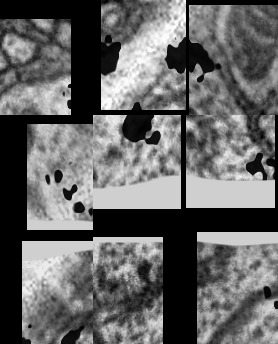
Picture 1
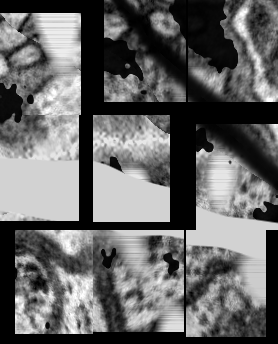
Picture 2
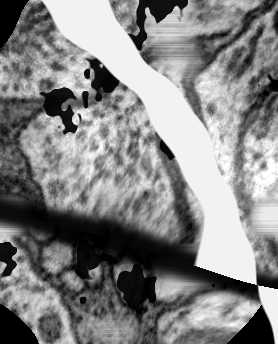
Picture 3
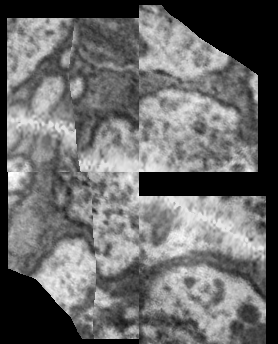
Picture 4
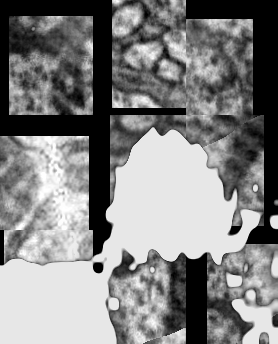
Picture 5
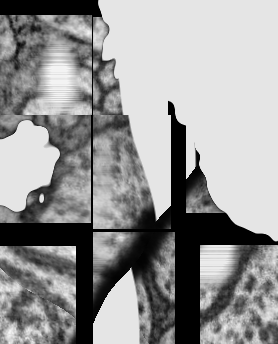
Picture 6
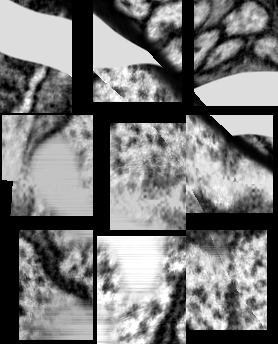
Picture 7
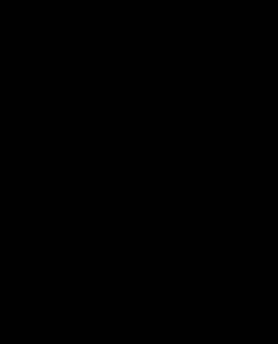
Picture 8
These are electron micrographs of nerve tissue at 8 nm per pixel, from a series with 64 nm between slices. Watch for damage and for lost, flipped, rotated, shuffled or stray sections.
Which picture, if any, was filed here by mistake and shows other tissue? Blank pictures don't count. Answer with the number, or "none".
none

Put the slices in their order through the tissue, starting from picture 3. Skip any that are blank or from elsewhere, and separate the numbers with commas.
3, 6, 4, 7, 2, 5, 1

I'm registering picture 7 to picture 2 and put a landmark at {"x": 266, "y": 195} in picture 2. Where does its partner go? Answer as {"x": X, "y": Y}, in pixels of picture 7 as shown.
{"x": 62, "y": 248}

